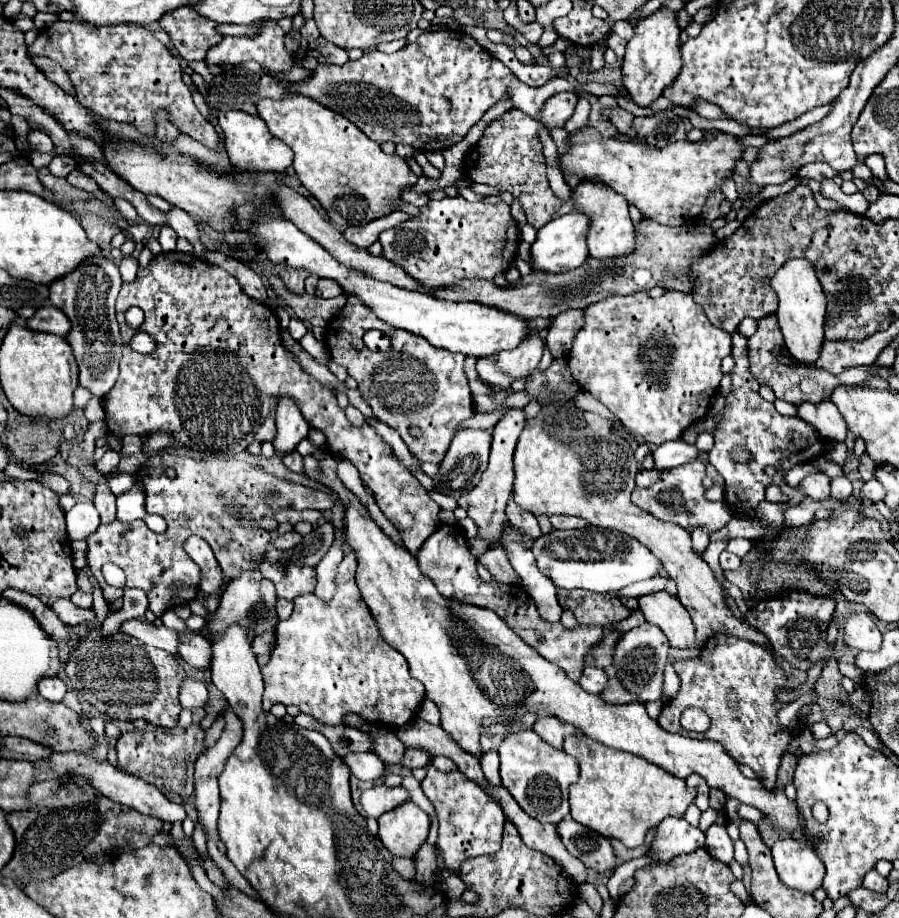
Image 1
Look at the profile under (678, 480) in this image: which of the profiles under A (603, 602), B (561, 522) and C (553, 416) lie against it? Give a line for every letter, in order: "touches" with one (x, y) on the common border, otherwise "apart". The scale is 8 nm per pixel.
A: apart
B: apart
C: touches (654, 515)

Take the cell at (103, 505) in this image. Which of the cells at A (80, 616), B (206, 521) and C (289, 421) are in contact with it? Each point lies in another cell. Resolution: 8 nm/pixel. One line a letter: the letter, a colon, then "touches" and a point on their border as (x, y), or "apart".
A: apart
B: touches (107, 523)
C: apart

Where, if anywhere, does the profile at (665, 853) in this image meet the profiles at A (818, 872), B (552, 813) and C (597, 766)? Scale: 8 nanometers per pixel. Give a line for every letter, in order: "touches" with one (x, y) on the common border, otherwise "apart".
A: apart
B: apart
C: touches (668, 816)

